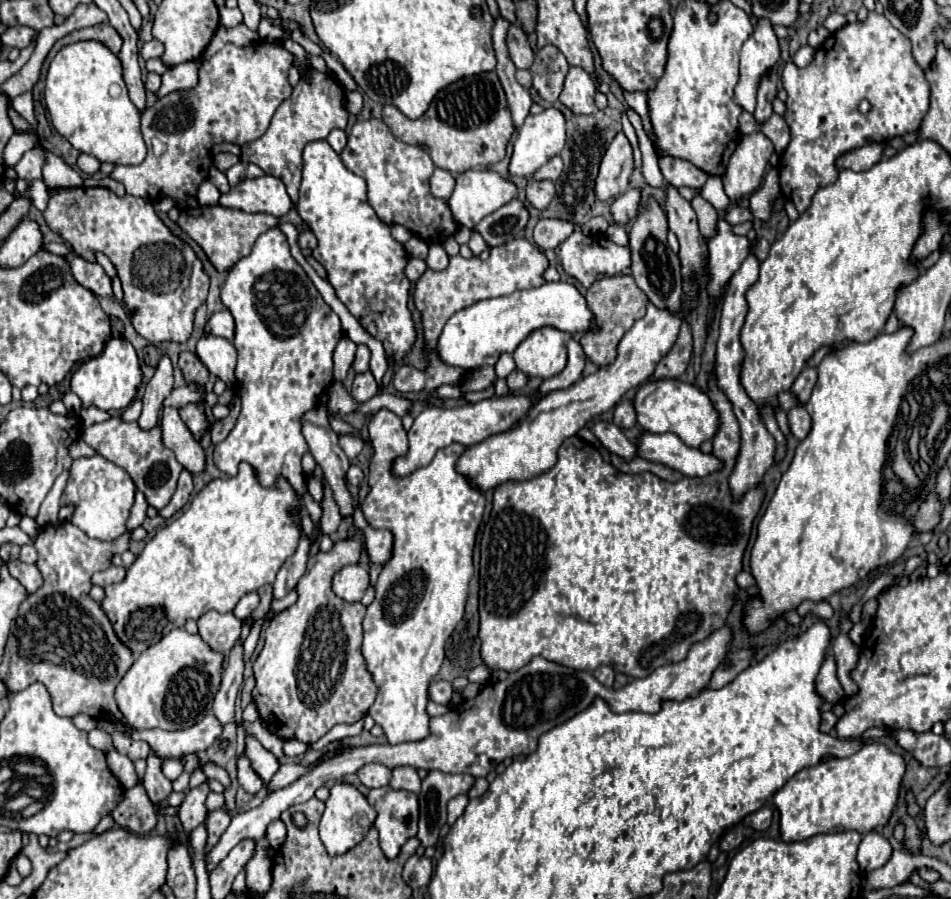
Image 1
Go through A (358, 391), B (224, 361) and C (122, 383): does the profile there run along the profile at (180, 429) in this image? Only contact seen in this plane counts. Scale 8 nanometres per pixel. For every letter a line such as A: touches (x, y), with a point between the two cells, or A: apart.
A: apart
B: apart
C: apart

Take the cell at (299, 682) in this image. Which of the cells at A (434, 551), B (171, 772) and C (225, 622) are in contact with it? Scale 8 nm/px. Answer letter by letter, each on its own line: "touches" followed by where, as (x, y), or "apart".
A: touches (365, 664)
B: apart
C: apart

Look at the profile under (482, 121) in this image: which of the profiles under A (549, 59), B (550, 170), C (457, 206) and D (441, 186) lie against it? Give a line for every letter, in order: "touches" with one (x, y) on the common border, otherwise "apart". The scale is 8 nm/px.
A: apart
B: apart
C: touches (470, 169)
D: touches (447, 170)

